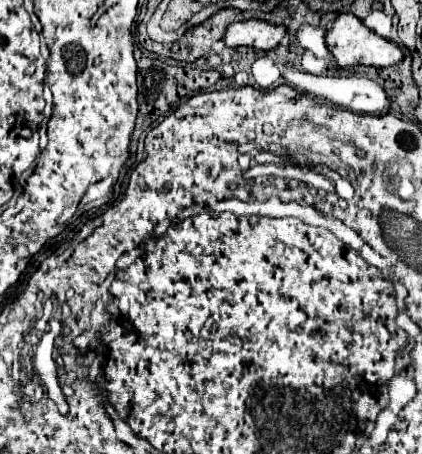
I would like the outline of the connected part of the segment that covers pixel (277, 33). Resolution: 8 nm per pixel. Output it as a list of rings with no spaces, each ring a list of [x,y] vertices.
[[[248,19],[242,23],[232,23],[226,27],[222,41],[226,47],[252,47],[258,51],[270,51],[286,35],[284,25],[270,25],[258,19]]]

